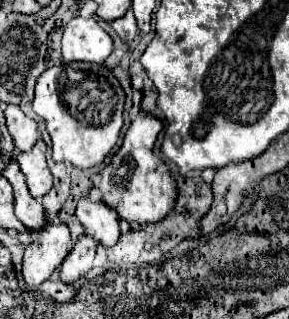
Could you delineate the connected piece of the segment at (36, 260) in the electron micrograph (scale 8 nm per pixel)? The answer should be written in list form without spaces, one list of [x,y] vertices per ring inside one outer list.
[[[65,223],[47,225],[37,233],[35,241],[25,249],[23,255],[23,281],[27,287],[39,287],[53,271],[63,265],[63,257],[71,251],[69,229]]]

